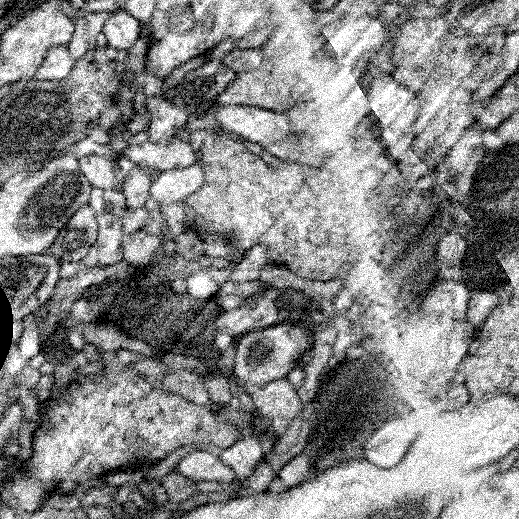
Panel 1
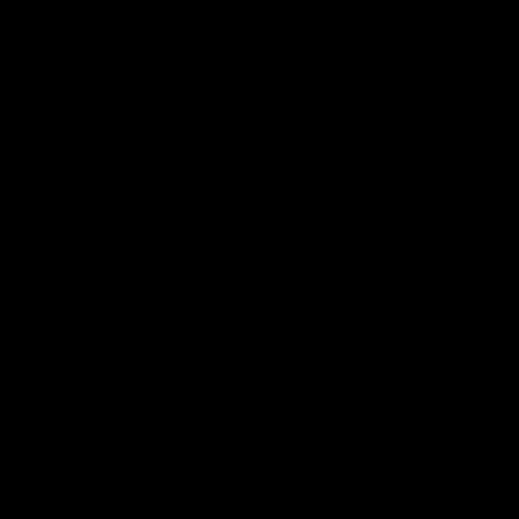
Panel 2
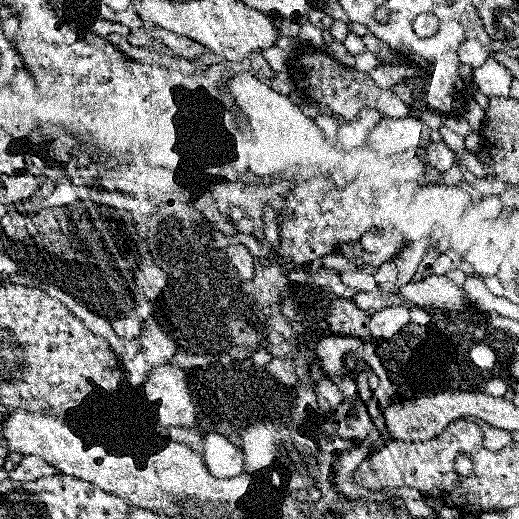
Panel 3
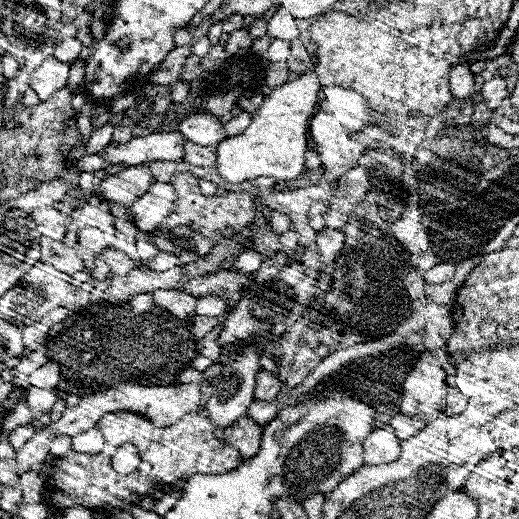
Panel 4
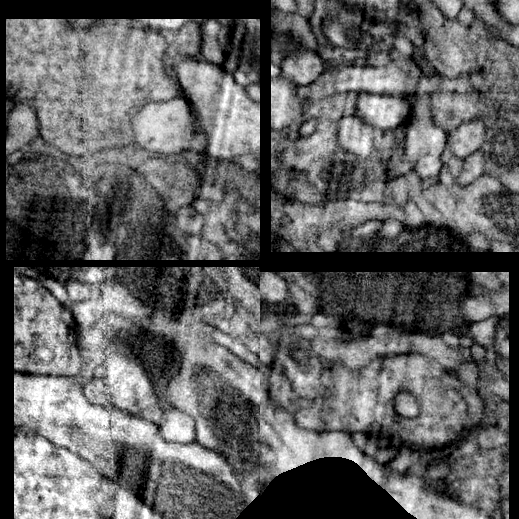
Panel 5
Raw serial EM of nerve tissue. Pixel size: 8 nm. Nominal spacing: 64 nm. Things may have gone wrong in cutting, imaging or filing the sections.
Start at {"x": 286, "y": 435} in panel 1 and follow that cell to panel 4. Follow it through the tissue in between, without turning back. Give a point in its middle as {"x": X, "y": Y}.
{"x": 268, "y": 387}

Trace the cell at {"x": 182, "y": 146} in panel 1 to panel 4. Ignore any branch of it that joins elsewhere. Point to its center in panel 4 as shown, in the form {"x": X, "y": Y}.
{"x": 130, "y": 184}

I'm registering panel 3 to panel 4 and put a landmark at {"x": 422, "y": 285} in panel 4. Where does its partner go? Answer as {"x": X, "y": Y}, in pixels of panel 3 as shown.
{"x": 147, "y": 336}

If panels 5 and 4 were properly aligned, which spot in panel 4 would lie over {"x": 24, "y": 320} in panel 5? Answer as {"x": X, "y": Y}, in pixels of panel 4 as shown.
{"x": 503, "y": 292}

